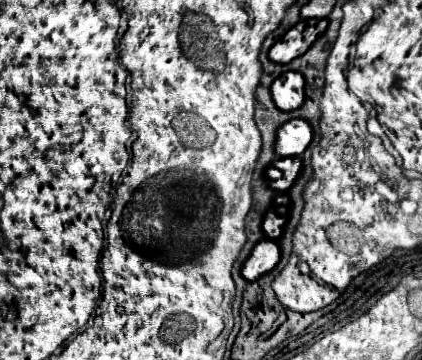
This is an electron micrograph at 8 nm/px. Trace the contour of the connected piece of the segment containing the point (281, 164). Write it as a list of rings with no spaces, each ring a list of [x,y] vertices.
[[[280,158],[272,166],[274,167],[266,170],[266,178],[268,178],[268,186],[272,186],[272,190],[276,192],[290,190],[290,186],[296,182],[298,174],[302,172],[300,158]]]

